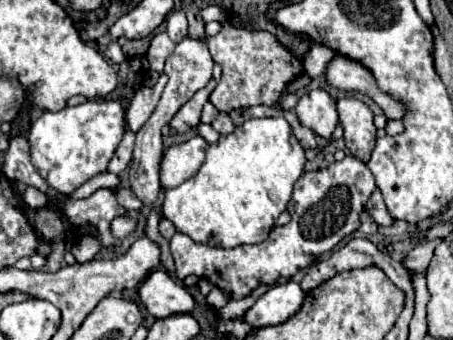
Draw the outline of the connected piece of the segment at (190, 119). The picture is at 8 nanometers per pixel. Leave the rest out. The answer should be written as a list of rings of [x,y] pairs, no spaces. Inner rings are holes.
[[[212,79],[204,89],[196,91],[194,97],[172,117],[170,127],[176,129],[178,133],[188,133],[190,129],[194,129],[200,123],[200,113],[202,113],[202,105],[208,101],[212,89],[216,87],[216,81]]]

